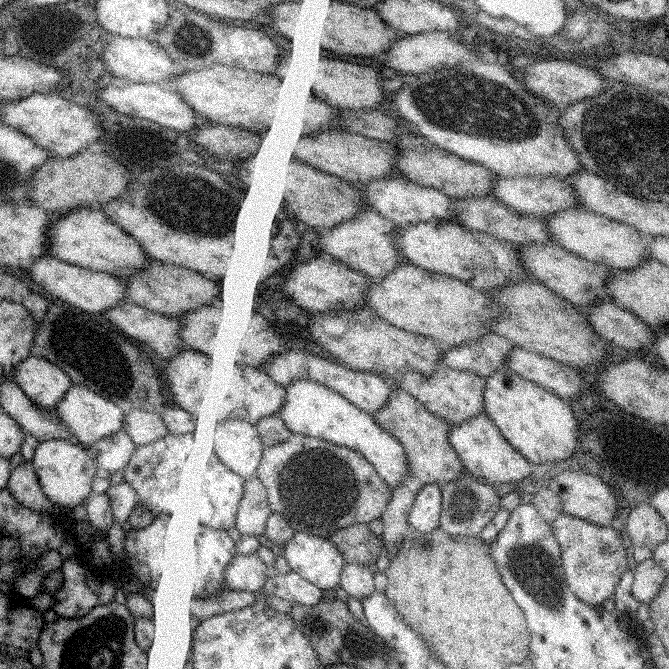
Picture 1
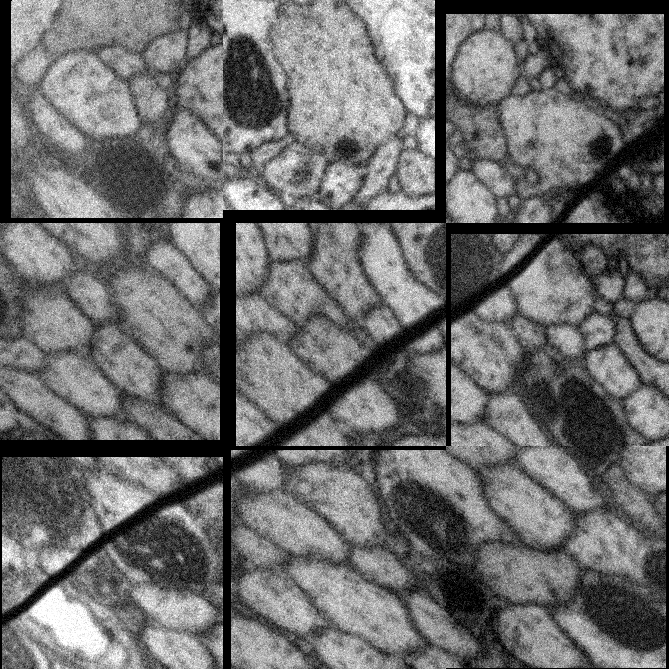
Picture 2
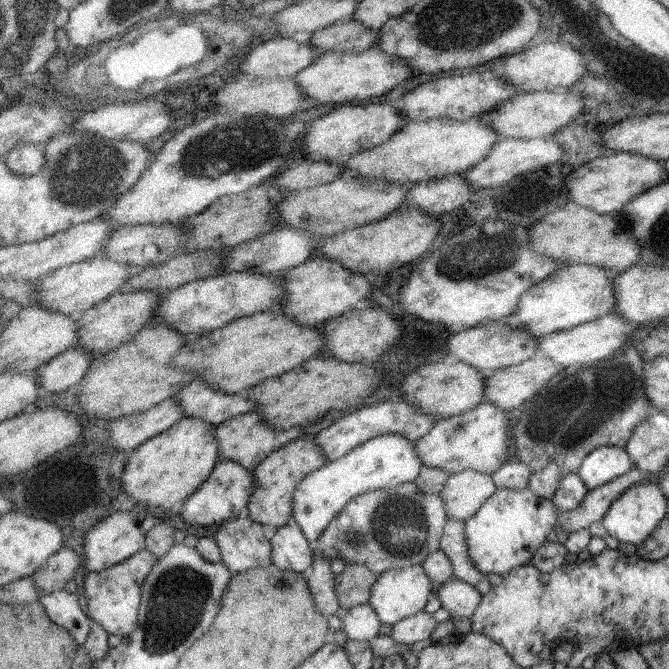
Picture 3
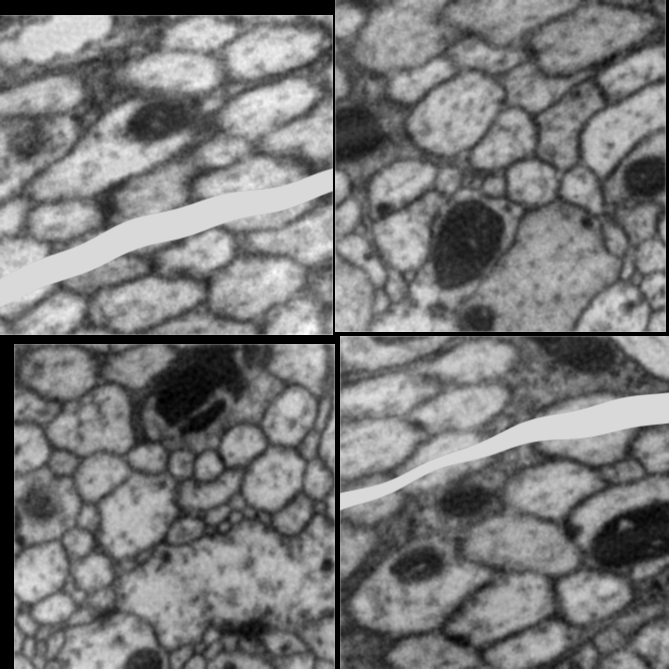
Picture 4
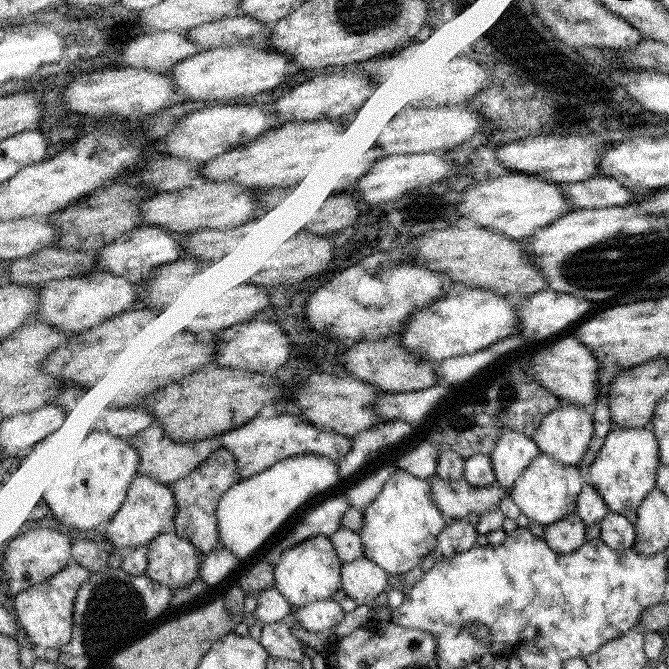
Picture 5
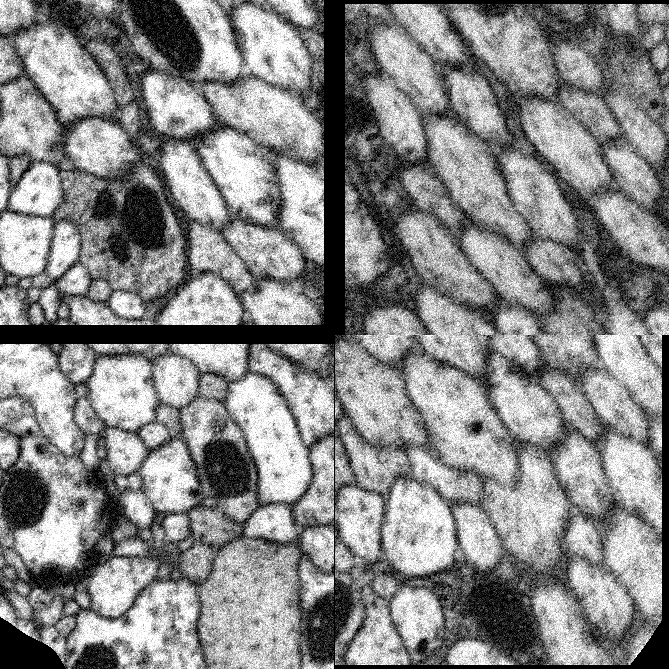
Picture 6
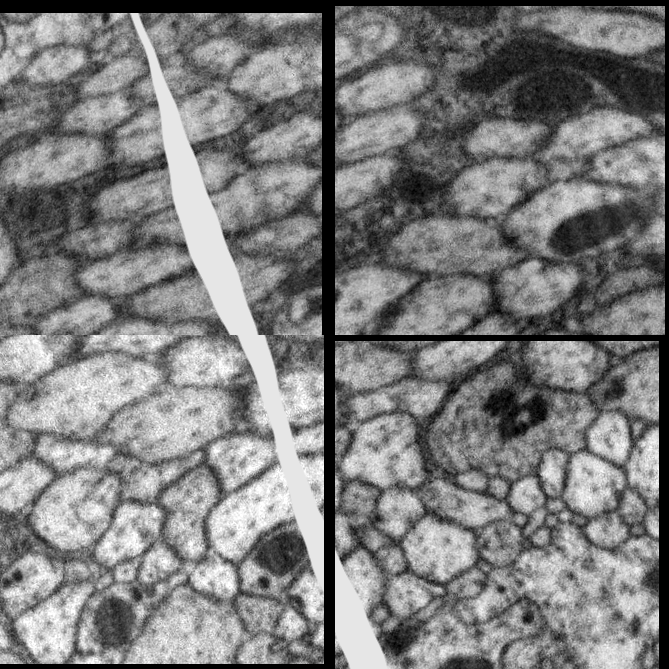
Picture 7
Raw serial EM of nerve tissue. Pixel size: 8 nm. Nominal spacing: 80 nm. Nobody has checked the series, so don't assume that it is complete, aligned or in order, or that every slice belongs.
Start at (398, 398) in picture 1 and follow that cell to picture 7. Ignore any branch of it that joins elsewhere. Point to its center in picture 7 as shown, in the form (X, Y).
(187, 503)

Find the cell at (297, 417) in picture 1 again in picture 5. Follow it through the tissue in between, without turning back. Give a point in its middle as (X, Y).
(251, 511)

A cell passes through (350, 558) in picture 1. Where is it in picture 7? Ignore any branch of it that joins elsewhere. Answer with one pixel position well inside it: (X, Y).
(259, 615)

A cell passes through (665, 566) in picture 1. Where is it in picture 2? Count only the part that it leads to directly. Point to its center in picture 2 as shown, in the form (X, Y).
(125, 62)

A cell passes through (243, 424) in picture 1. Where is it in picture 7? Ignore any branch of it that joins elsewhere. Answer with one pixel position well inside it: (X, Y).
(398, 508)

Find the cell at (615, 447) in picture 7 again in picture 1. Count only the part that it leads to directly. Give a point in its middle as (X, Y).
(45, 383)

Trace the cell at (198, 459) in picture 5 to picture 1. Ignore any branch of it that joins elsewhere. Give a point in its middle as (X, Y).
(458, 397)

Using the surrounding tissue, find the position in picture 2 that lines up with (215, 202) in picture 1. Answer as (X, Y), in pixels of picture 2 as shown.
(428, 524)

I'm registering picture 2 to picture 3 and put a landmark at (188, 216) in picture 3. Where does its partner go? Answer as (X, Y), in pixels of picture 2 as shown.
(149, 489)

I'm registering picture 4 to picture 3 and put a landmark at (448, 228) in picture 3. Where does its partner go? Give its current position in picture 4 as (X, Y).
(405, 531)

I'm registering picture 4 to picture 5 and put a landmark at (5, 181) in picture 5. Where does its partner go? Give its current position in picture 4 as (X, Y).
(30, 170)

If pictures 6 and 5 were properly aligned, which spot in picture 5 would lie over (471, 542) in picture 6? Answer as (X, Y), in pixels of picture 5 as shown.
(15, 444)

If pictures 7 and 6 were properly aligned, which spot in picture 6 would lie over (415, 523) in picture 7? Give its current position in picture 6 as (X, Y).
(156, 388)

